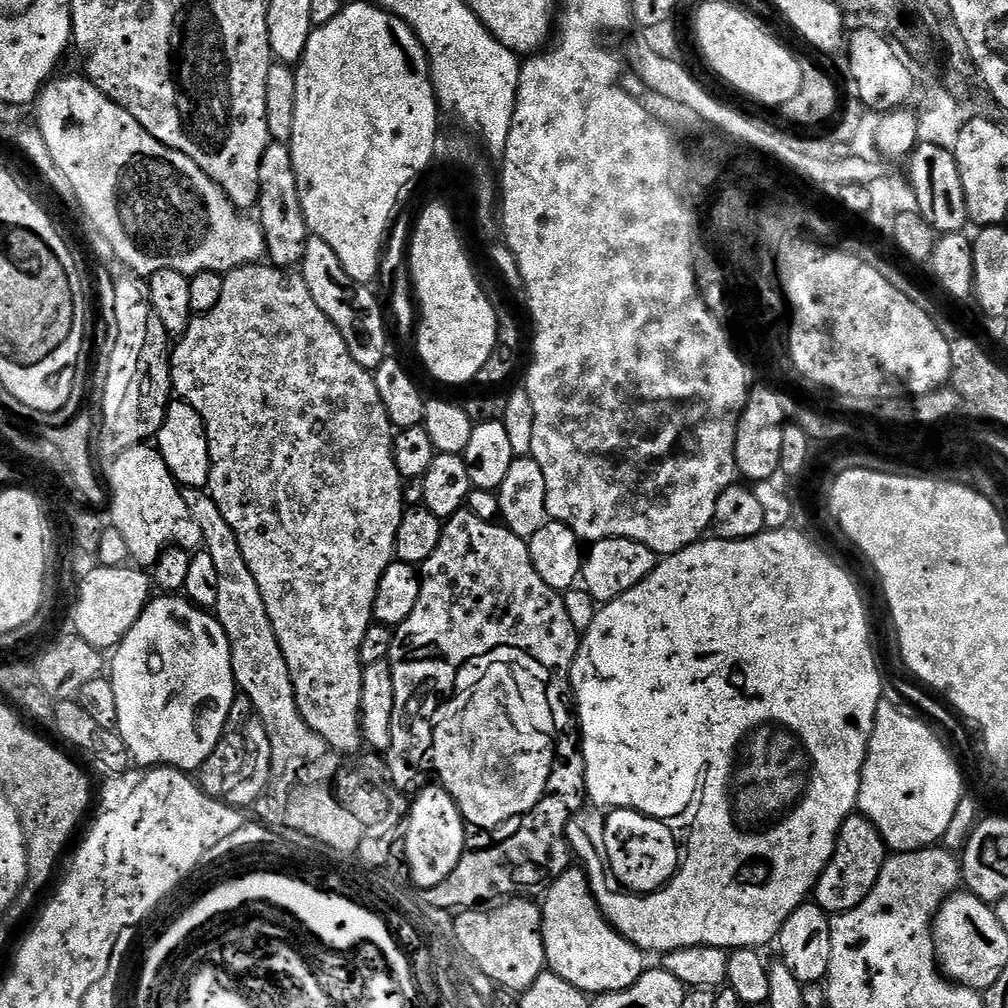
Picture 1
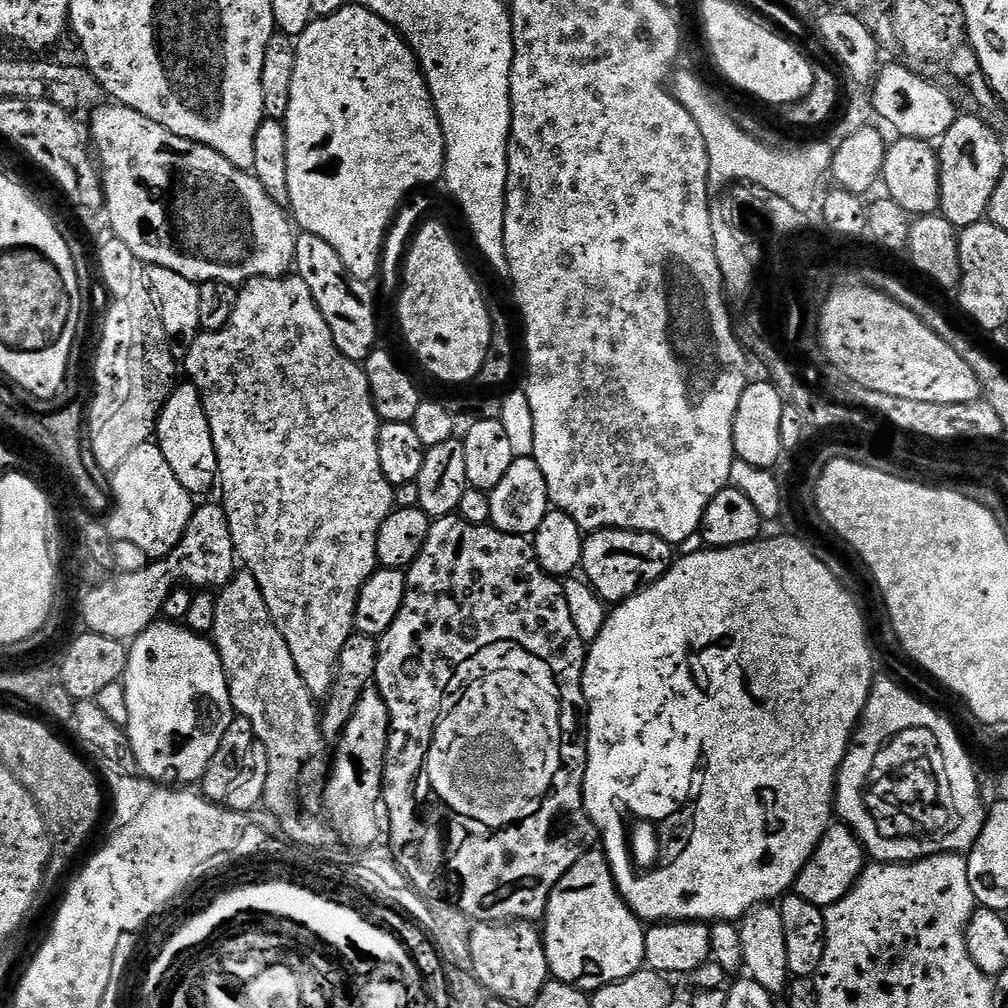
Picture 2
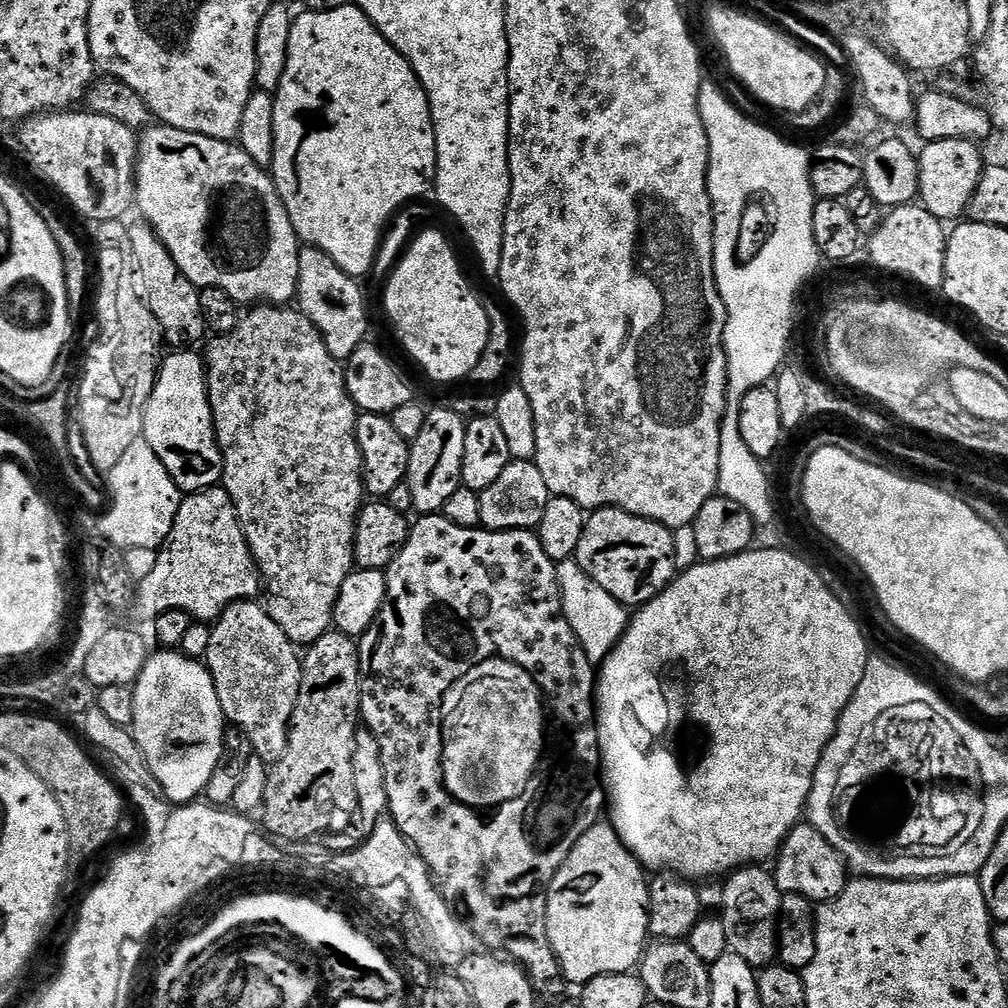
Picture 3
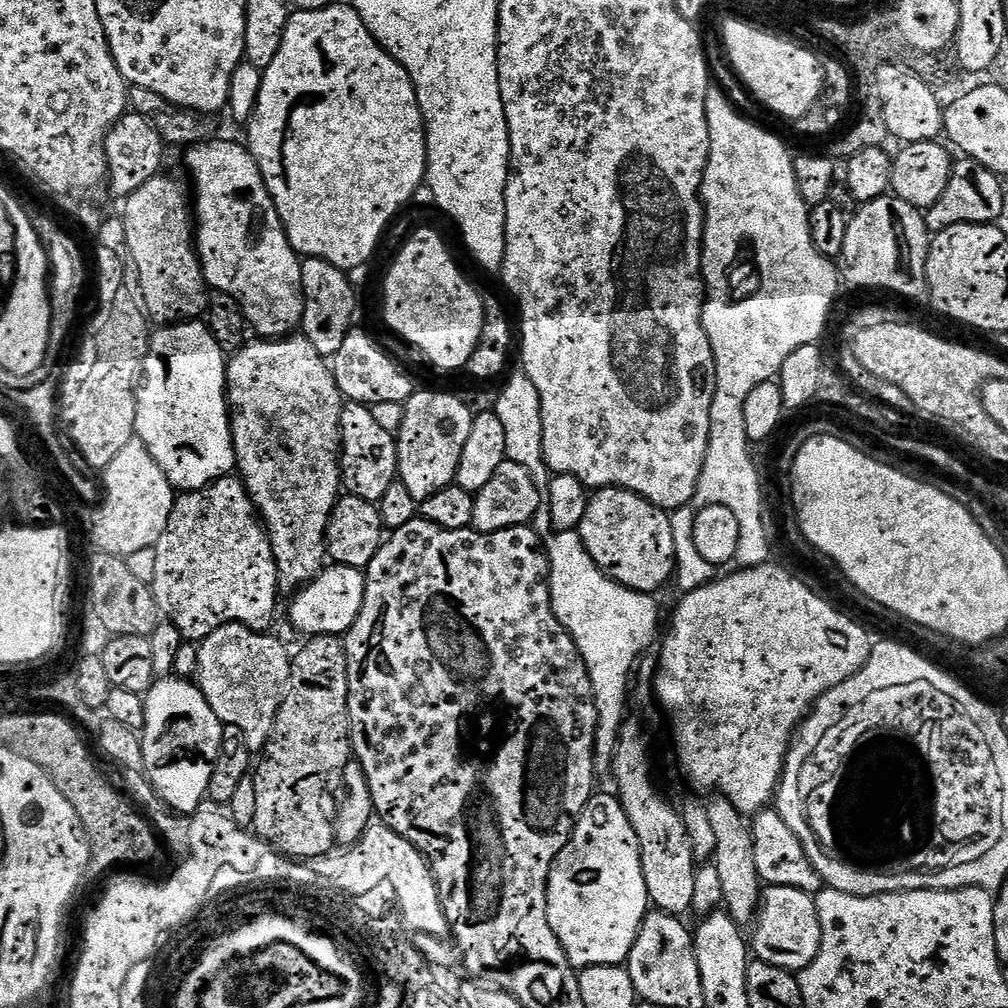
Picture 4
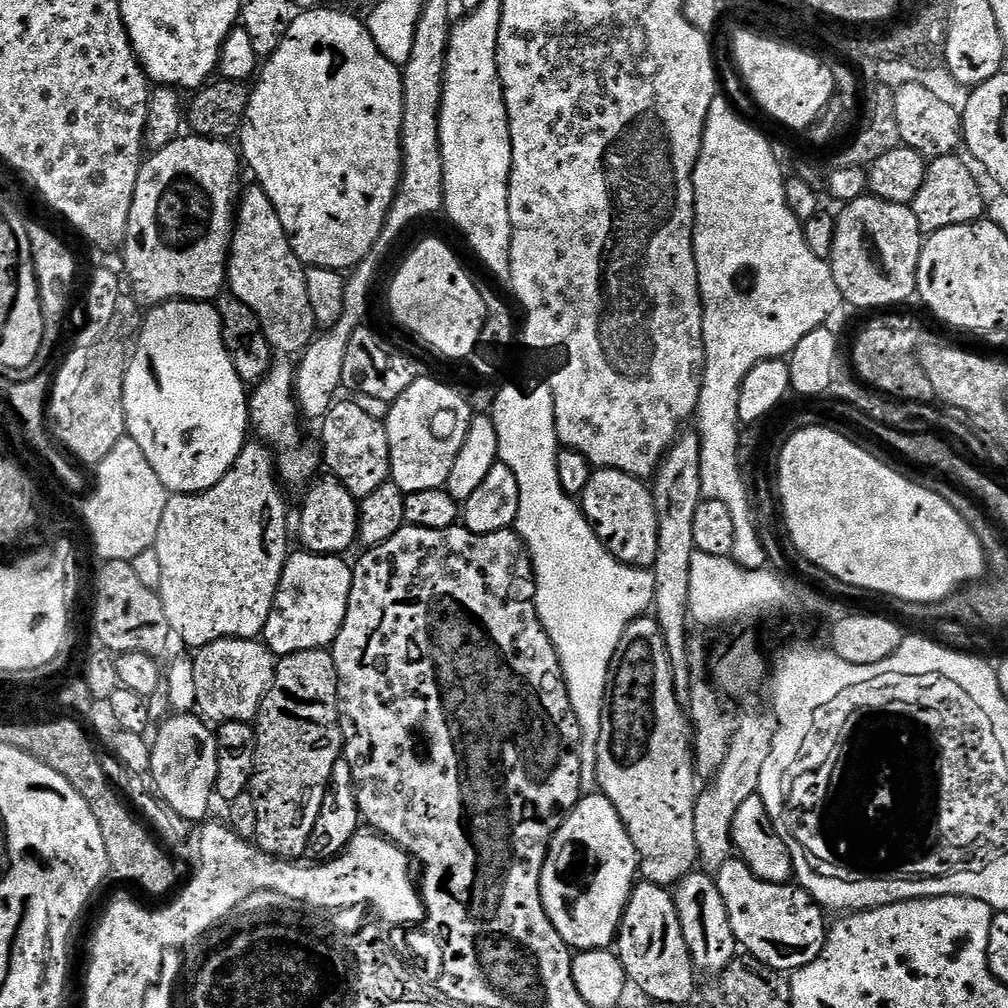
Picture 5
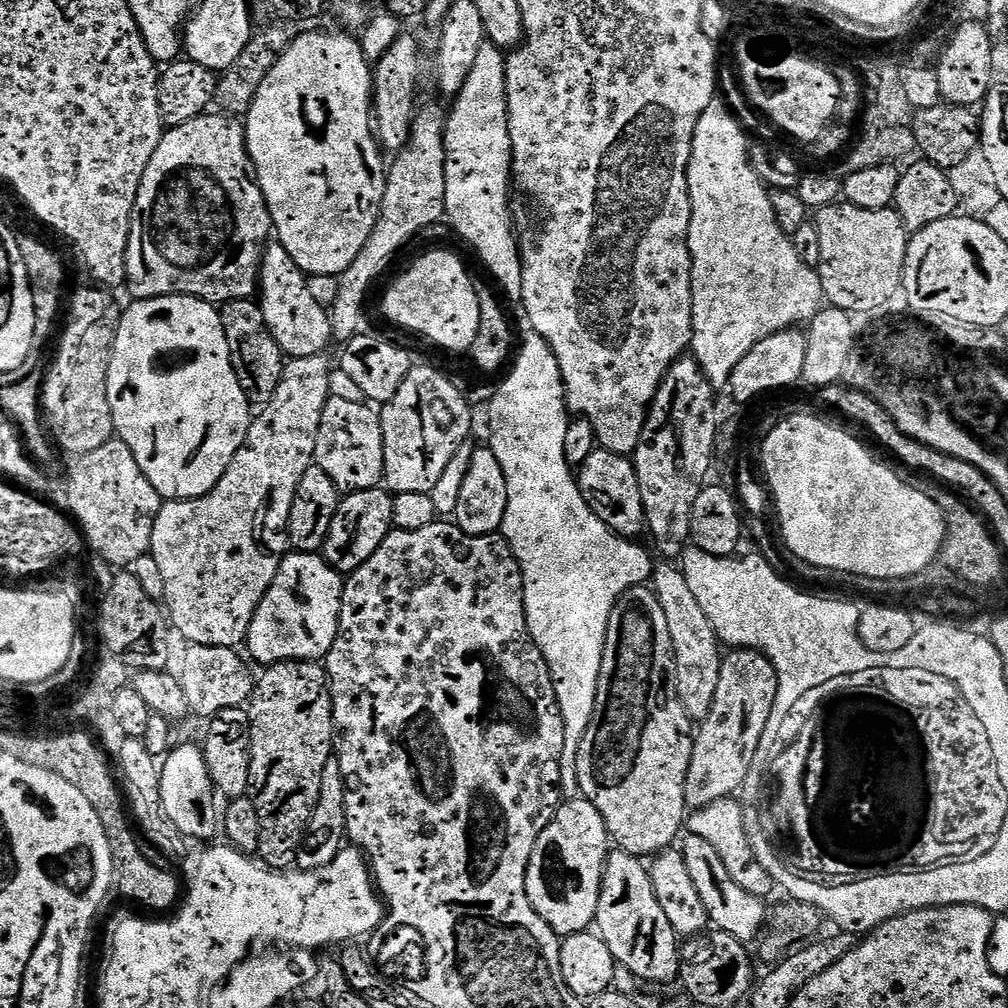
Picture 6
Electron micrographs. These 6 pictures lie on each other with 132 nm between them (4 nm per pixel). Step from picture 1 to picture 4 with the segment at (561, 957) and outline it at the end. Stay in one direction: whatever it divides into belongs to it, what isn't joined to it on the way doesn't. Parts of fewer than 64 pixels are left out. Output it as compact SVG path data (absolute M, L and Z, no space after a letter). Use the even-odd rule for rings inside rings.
M608 790L600 791L593 795L592 799L588 801L588 807L578 817L576 829L573 830L572 837L568 840L568 845L558 854L558 858L553 862L552 869L548 875L548 921L550 922L550 930L554 930L562 950L566 954L566 958L571 962L572 967L577 970L583 970L590 966L623 965L627 961L634 942L638 938L642 922L650 911L646 878L642 874L642 858L640 857L638 838L634 834L634 826L630 826L630 818L626 818L626 810L620 804L619 799L611 791L609 791L610 793L608 793Z

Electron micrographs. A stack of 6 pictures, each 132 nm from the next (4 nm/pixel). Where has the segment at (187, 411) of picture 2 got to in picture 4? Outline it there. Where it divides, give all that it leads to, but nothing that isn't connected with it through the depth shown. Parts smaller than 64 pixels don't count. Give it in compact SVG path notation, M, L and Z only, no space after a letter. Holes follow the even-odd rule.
M189 322L174 324L159 329L160 333L151 337L148 346L148 357L144 359L144 374L138 385L136 394L136 436L145 443L146 450L150 452L158 466L165 472L166 478L176 490L181 493L197 492L223 476L229 475L236 468L236 451L232 441L232 417L228 410L228 360L224 349L218 346L214 334L208 329L207 323Z

